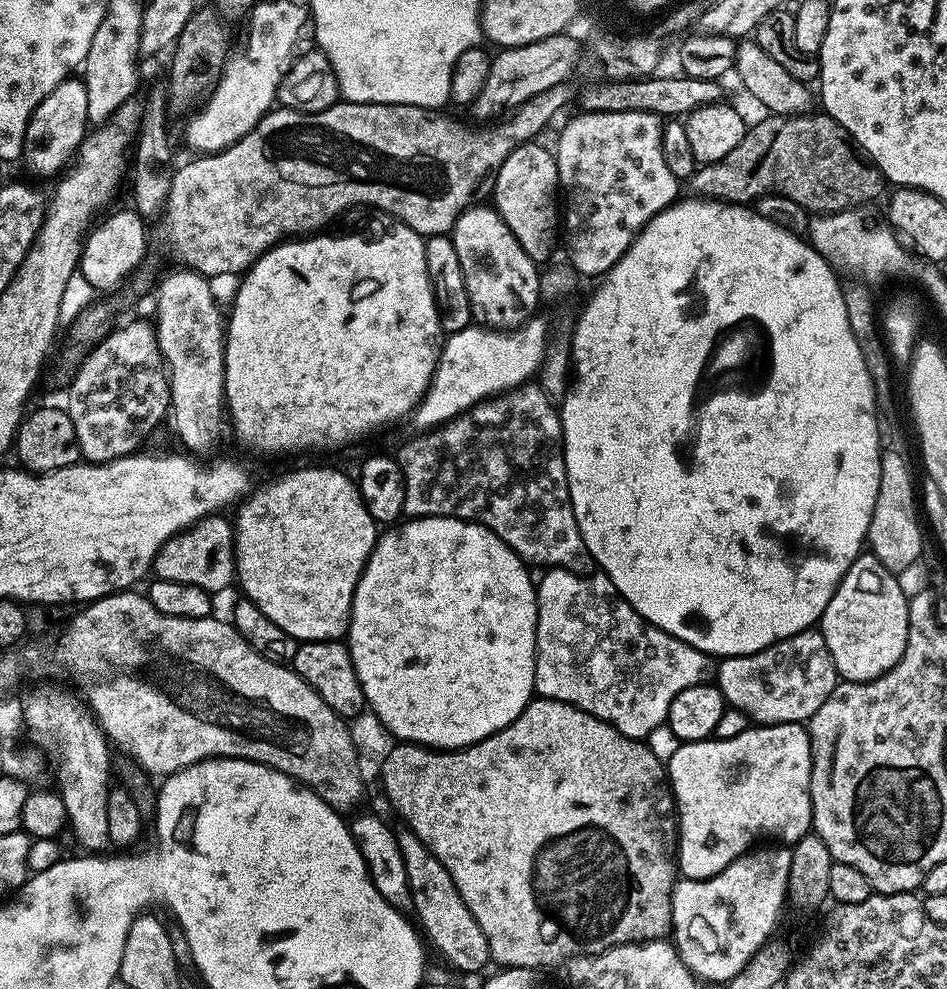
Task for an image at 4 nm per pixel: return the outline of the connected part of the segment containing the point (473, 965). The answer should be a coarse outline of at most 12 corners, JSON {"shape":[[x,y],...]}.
{"shape":[[397,831],[411,911],[460,972],[492,960],[486,934],[446,866]]}

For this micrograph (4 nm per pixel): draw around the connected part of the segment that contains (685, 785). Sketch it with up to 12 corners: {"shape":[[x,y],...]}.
{"shape":[[798,724],[681,743],[666,761],[678,872],[813,831]]}

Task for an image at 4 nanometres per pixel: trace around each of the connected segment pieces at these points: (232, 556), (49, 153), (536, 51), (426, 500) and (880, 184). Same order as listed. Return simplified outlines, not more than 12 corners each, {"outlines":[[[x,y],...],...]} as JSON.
{"outlines":[[[206,516],[170,537],[155,579],[217,594],[236,574],[234,524]],[[83,79],[58,82],[28,119],[23,163],[48,176],[89,131]],[[560,36],[497,51],[470,105],[495,121],[561,84]],[[539,383],[398,453],[405,517],[453,516],[529,566],[597,571]],[[771,114],[688,184],[809,214],[868,206],[883,174],[827,114]]]}

